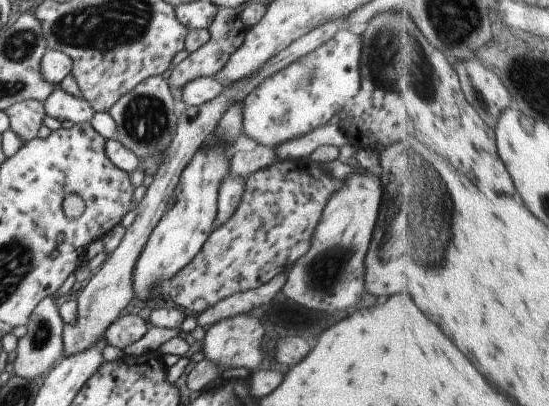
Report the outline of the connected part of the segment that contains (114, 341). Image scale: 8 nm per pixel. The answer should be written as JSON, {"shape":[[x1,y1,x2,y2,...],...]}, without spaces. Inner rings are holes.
{"shape":[[128,314,110,323,103,337,113,346,124,350,139,341,147,333,148,326,149,323,139,314]]}

